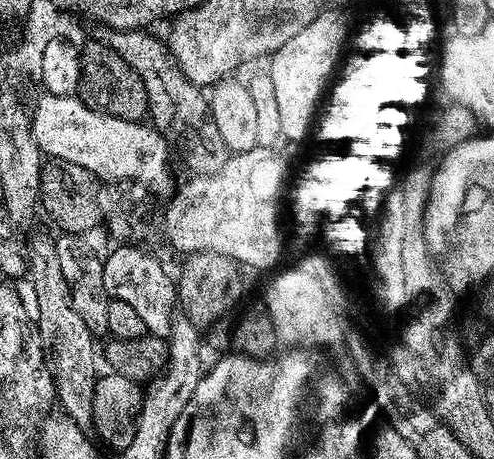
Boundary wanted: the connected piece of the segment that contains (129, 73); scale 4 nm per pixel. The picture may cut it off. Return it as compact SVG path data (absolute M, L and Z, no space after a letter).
M98 40L87 42L79 50L79 88L77 96L90 110L117 116L130 122L140 121L148 113L145 84L113 48Z

